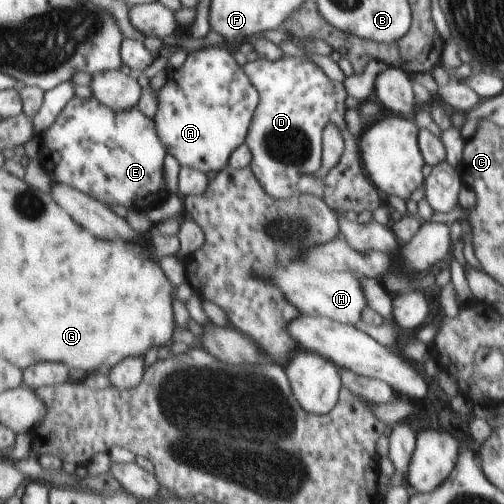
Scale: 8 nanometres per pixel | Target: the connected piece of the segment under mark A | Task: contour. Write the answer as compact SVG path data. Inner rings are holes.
M211 48L188 53L180 68L168 71L162 87L156 92L157 108L153 114L155 134L179 166L207 172L221 172L229 165L230 154L242 145L257 111L258 91L227 48Z

